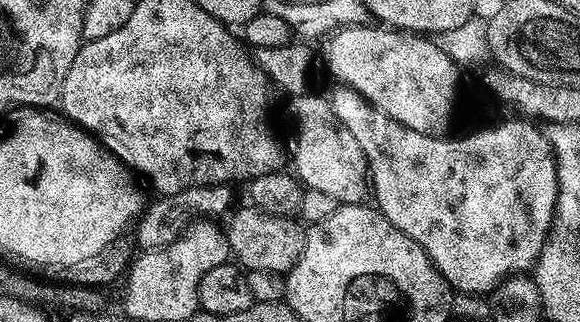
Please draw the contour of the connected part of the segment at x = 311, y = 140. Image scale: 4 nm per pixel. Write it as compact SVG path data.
M315 93L306 95L293 95L288 102L288 143L286 139L286 151L290 156L290 167L297 179L304 184L309 191L327 193L334 197L337 204L364 203L370 191L368 178L368 162L362 153L362 145L354 141L350 129L341 127L331 118L320 116L320 99Z

